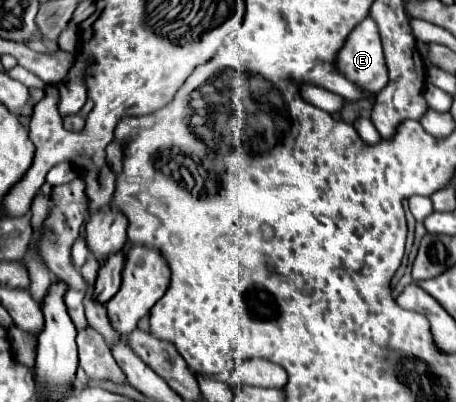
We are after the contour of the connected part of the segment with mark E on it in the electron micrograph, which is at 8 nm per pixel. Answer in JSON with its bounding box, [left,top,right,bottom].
[335,17,387,93]

